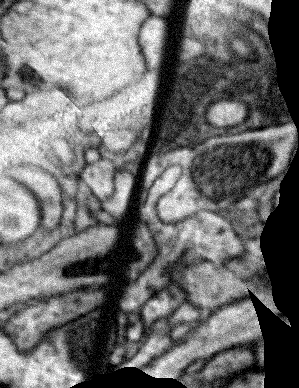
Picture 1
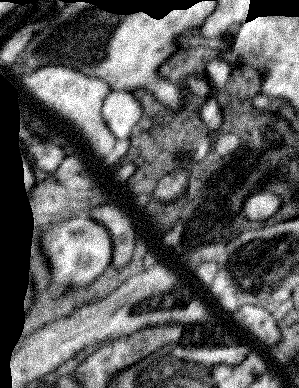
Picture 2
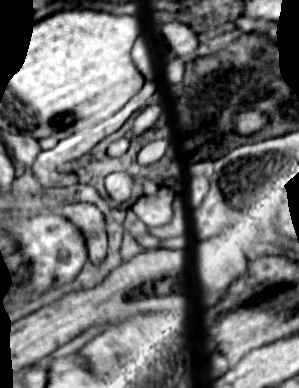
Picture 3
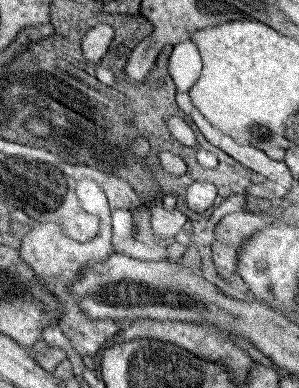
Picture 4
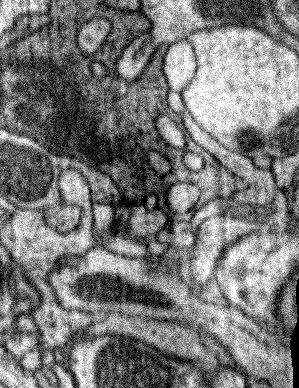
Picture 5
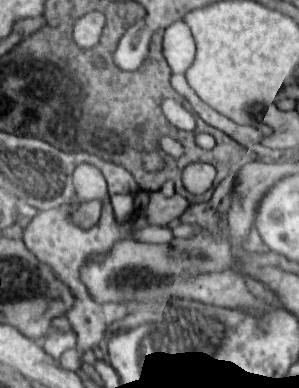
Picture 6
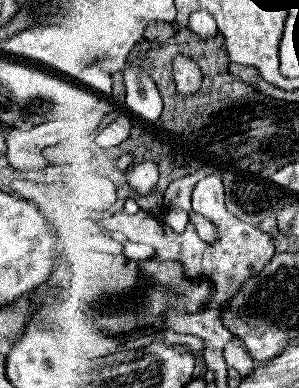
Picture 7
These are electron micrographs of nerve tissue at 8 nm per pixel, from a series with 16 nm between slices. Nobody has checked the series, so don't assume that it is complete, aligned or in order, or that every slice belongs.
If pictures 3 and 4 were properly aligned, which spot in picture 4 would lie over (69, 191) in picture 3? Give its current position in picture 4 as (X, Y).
(253, 201)

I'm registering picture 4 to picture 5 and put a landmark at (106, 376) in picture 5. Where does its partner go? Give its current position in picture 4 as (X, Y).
(138, 381)

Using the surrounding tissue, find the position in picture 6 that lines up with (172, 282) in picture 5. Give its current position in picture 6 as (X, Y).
(211, 236)

